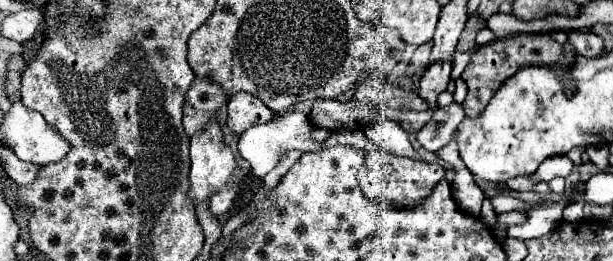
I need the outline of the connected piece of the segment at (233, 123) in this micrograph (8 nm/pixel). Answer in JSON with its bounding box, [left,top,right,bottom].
[227,92,273,134]

